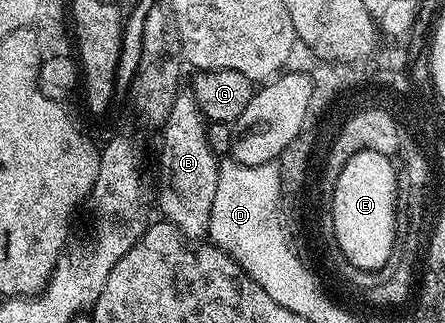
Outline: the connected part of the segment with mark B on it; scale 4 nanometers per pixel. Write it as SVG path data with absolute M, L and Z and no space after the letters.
M192 91L178 92L171 106L171 114L165 119L160 132L161 189L155 192L156 207L157 204L161 207L160 215L174 224L186 241L200 241L209 231L219 156L211 146L206 116L201 112Z

